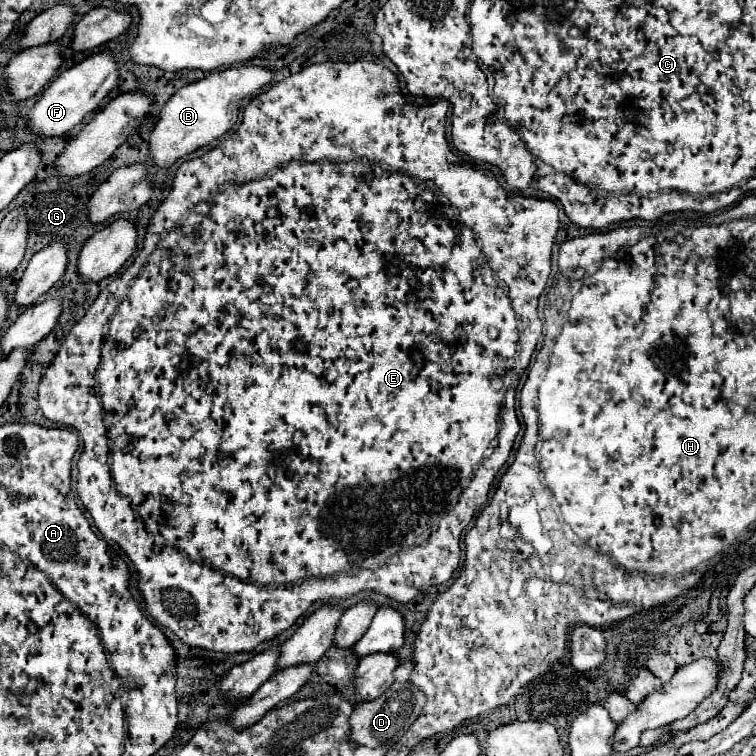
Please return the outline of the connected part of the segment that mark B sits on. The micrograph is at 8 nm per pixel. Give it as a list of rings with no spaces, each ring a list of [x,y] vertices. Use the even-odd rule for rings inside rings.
[[[238,65],[224,69],[220,73],[210,73],[208,77],[180,87],[160,109],[156,127],[150,133],[150,159],[160,167],[168,169],[176,159],[198,151],[220,139],[238,121],[240,103],[258,95],[274,77],[274,71],[256,65]]]

